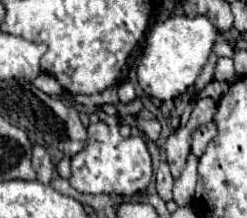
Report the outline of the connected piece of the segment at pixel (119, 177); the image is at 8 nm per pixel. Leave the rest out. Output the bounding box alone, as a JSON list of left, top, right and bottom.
[70,122,152,196]

